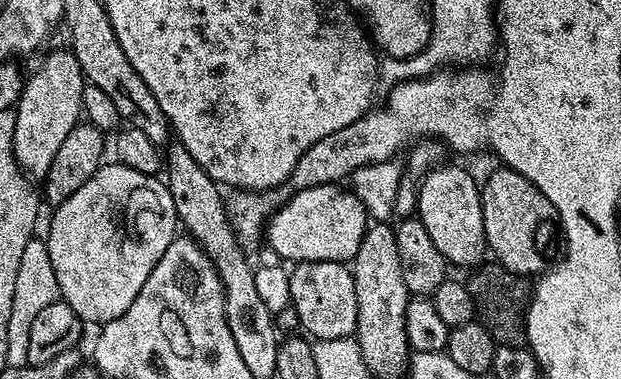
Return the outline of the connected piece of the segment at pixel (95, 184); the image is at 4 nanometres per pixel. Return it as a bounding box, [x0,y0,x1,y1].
[46,161,178,325]

